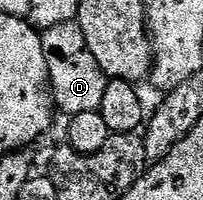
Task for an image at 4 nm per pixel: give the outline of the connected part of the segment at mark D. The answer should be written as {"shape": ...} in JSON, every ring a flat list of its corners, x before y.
{"shape":[[67,22,65,25,55,25,42,33,42,50,46,56,48,78,51,82,51,93,54,105,60,113,65,112,68,117,89,111,100,111,109,81,103,69,97,64,96,57,88,48,88,41,78,23]]}

